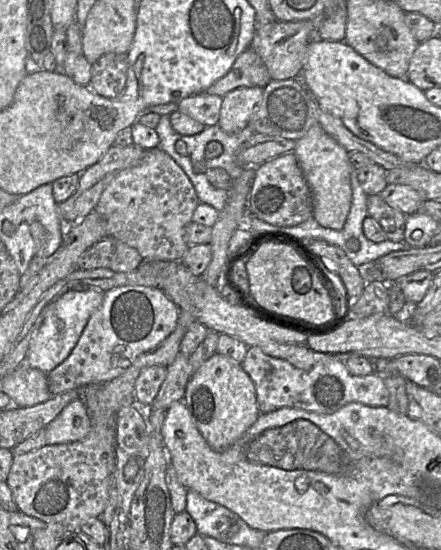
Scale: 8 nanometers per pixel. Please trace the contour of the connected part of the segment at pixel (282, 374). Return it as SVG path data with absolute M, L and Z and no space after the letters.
M248 346L241 365L254 383L261 414L282 407L331 414L350 402L373 407L385 407L389 403L389 391L382 376L375 372L365 376L353 375L343 361L320 361L310 370L302 370L284 359L265 354L258 346Z

